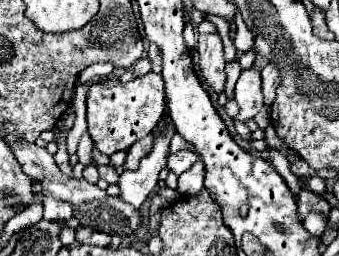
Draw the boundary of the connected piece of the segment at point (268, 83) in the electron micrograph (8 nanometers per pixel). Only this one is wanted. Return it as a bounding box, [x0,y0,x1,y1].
[261,63,279,105]

